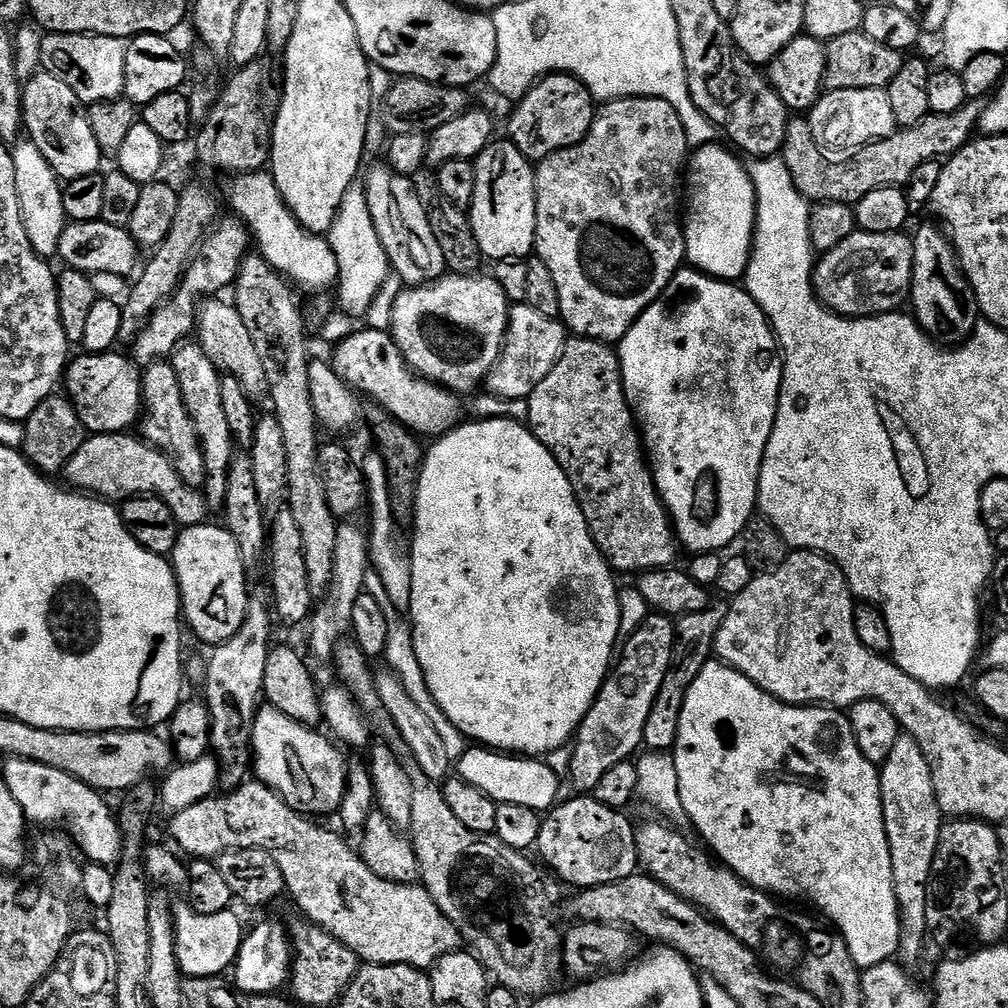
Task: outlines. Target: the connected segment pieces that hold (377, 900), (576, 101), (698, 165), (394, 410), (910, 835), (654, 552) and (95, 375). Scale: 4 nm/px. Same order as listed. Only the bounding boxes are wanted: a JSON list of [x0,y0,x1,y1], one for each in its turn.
[[170,780,461,969],[507,74,598,162],[682,142,756,282],[330,326,465,437],[878,734,942,966],[527,339,678,574],[66,350,144,434]]

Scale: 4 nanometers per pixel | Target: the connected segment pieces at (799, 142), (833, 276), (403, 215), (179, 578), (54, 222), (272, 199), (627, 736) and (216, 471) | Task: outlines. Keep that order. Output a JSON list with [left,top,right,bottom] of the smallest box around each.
[[782,100,984,206],[812,231,912,318],[365,166,446,286],[170,522,249,646],[11,139,66,258],[228,171,339,290],[568,614,675,793],[170,342,234,495]]

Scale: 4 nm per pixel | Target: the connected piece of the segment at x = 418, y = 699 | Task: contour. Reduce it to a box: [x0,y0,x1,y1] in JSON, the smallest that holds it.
[364,570,470,762]

